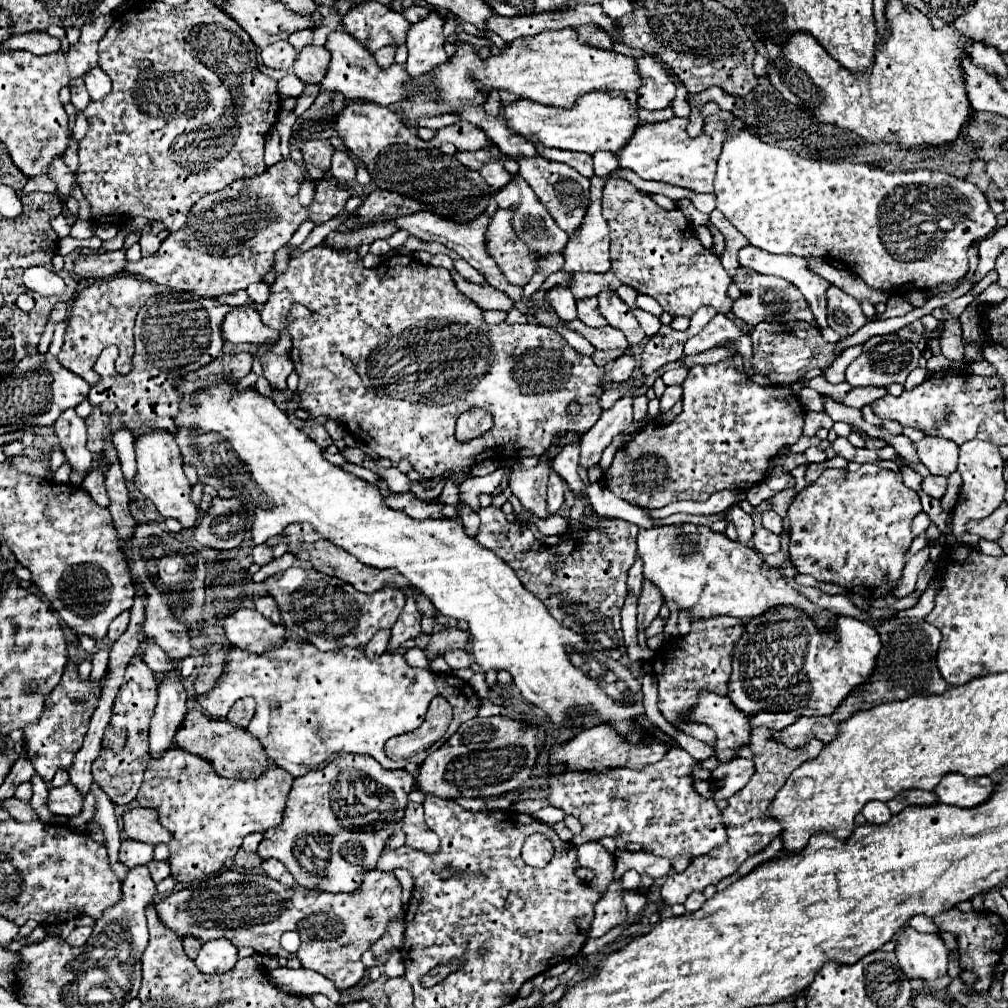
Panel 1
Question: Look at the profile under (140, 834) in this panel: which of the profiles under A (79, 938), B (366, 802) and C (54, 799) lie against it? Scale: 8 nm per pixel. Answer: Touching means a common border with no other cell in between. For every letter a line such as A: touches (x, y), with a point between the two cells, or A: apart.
A: apart
B: apart
C: apart

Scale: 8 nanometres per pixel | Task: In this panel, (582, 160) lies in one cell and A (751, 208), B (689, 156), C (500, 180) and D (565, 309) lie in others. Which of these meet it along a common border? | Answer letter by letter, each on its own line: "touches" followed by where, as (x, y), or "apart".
A: apart
B: apart
C: apart
D: apart

